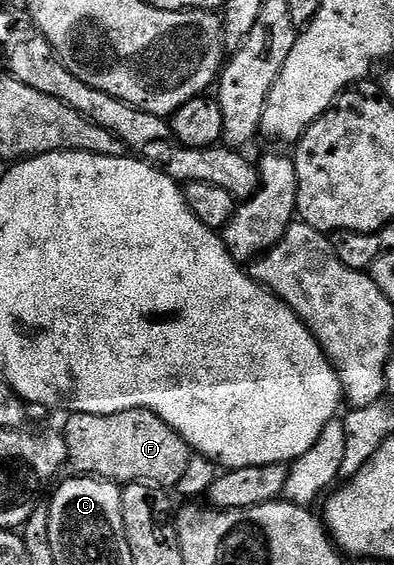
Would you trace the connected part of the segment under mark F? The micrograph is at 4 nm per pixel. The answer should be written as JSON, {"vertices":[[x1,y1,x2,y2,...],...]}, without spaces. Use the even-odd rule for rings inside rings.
{"vertices":[[147,410,115,414,70,414,67,417,66,457,78,476,105,478,108,482,144,482,159,488,174,488,184,476,192,457,188,443,160,416]]}

